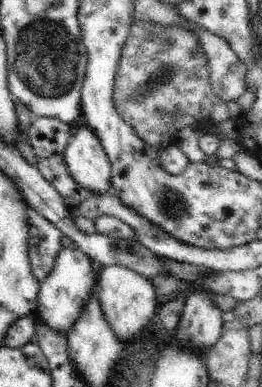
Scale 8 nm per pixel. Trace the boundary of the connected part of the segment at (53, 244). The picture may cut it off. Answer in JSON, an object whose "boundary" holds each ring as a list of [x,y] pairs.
{"boundary":[[[27,207],[27,219],[29,219],[29,257],[31,257],[31,269],[37,281],[42,282],[49,277],[53,269],[57,255],[61,251],[61,237],[63,234],[53,223],[47,221],[39,211],[31,211]]]}

